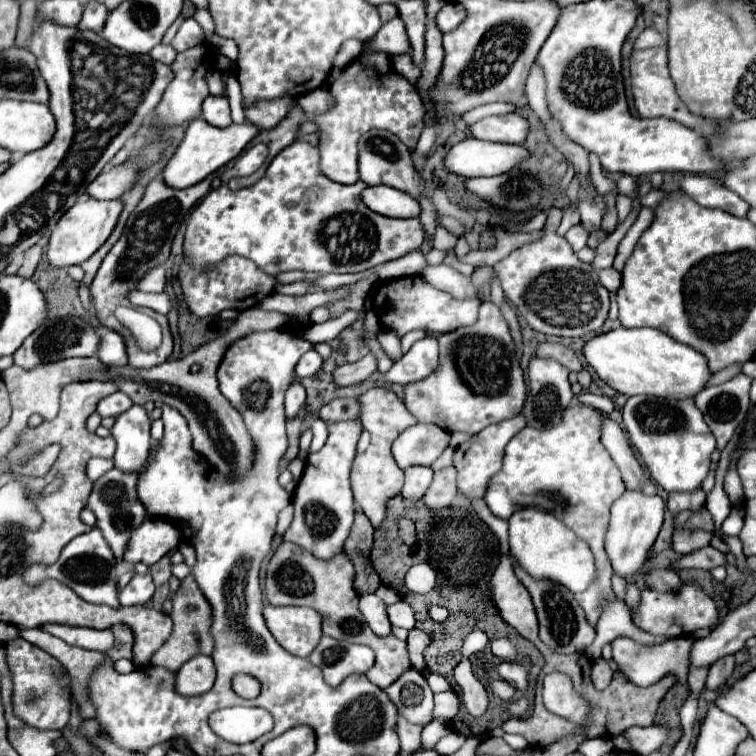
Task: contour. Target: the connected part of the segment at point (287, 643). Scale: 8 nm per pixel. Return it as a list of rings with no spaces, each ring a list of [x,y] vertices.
[[[267,605],[263,609],[263,615],[265,615],[265,621],[267,621],[267,627],[269,631],[273,633],[273,637],[277,639],[277,643],[287,649],[289,653],[297,655],[297,657],[309,657],[311,651],[319,645],[319,639],[321,639],[321,615],[311,609],[311,607],[273,607],[273,605]]]

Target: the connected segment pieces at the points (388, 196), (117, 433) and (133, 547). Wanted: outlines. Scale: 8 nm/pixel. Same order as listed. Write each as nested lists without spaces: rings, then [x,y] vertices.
[[[375,185],[375,187],[367,187],[361,193],[363,203],[383,215],[383,217],[393,217],[393,219],[409,219],[409,217],[419,217],[421,207],[419,203],[407,195],[405,191],[399,191],[395,187],[387,187],[387,185]]]
[[[133,405],[129,411],[121,413],[111,429],[117,441],[115,467],[123,473],[139,473],[149,457],[151,449],[151,419],[141,405]]]
[[[149,517],[149,521],[145,521],[139,529],[133,531],[129,549],[126,549],[123,560],[133,564],[141,561],[151,566],[157,563],[163,555],[179,547],[181,541],[183,541],[183,535],[179,527],[175,527],[173,523],[165,519]]]

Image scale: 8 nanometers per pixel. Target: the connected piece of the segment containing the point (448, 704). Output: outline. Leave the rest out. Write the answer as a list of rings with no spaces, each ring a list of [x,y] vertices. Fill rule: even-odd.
[[[453,691],[434,694],[433,718],[454,718],[458,713],[460,702]]]

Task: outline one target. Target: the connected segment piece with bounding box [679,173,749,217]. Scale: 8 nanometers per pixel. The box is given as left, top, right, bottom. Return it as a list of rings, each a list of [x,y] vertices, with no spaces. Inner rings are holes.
[[[683,175],[679,187],[703,207],[723,209],[735,217],[745,217],[745,213],[749,211],[749,205],[739,199],[739,195],[727,191],[727,187],[719,187],[719,183],[715,183],[711,175]]]

